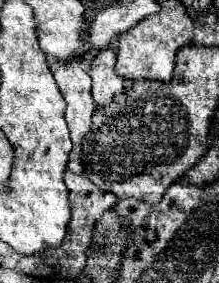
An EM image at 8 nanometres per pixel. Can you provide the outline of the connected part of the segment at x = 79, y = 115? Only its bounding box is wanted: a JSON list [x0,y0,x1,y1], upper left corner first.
[50,59,94,145]

